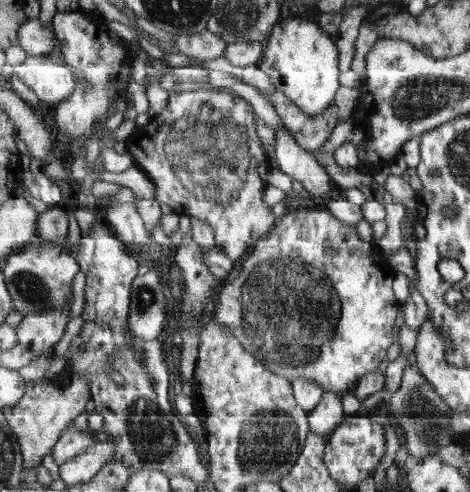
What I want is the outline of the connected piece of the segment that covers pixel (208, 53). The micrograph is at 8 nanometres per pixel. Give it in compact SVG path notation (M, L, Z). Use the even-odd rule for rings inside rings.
M214 32L181 36L177 39L177 48L184 56L192 58L193 64L224 57L228 41Z

